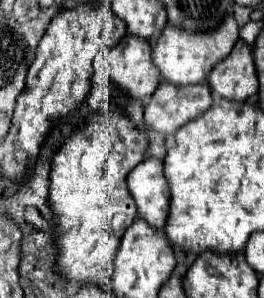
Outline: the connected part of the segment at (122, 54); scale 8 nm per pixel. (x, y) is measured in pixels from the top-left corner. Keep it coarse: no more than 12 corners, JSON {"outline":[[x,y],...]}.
{"outline":[[126,33],[108,49],[108,79],[148,101],[160,85],[152,43]]}

